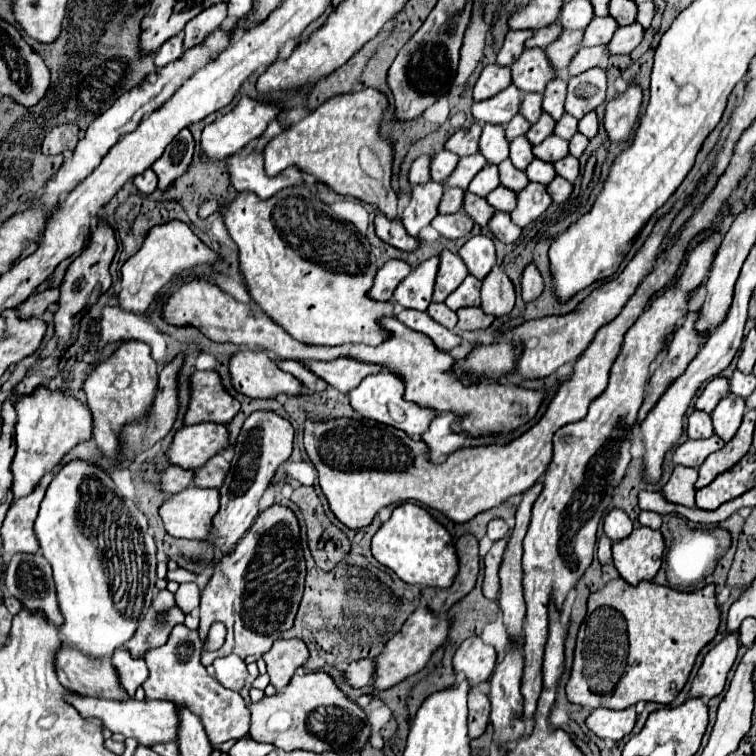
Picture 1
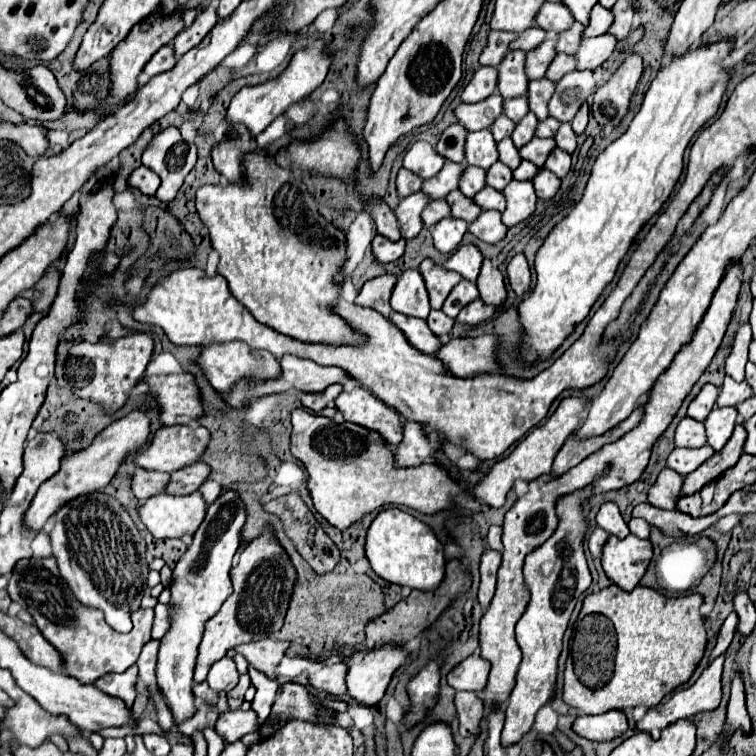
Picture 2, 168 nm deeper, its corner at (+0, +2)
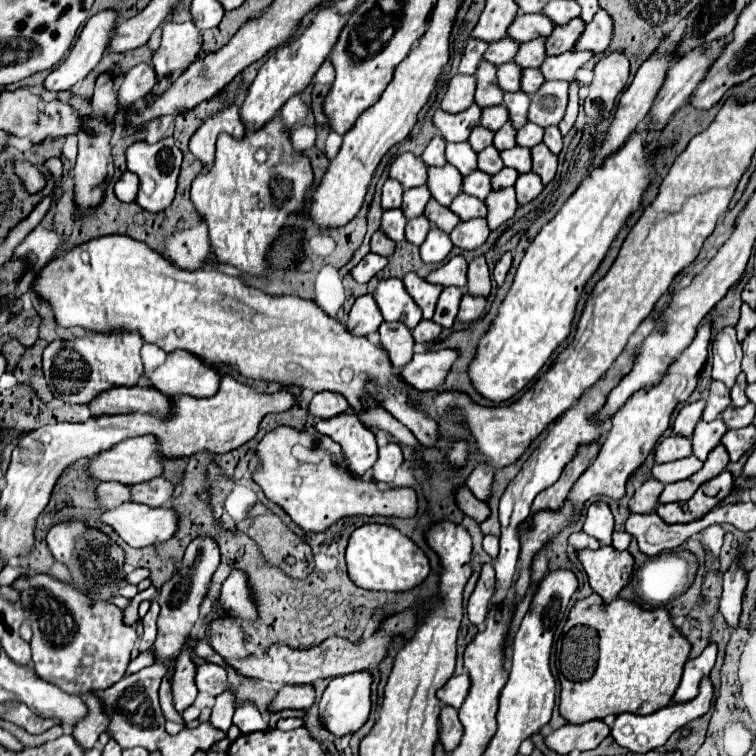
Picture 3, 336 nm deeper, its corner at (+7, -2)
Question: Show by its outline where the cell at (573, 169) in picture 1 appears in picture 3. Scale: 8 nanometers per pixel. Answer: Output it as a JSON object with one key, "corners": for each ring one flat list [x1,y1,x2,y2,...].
{"corners":[[536,144,530,148,532,154,532,170,542,178,542,184,548,184,556,176,558,156,552,154,544,144]]}

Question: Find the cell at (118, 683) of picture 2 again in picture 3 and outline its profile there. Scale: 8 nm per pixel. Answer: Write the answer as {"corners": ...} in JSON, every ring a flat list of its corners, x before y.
{"corners":[[88,694,82,700,86,704,86,708,88,708,88,716,74,724,72,736,74,736,74,740,78,740,80,748,90,750,90,748,94,748,98,736,106,730,110,718,102,712,102,704,100,704,100,700,96,696]]}

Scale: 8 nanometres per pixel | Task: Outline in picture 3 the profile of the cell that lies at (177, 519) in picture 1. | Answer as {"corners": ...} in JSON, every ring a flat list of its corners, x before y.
{"corners":[[124,502,118,508,106,510,100,516,100,522,108,524,132,548,166,542,174,536,178,528,176,512,134,502]]}

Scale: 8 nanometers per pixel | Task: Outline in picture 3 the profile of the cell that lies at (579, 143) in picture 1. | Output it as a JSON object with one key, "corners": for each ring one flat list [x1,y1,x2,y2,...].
{"corners":[[548,126,544,130,544,144,548,146,548,150,552,154,558,154,562,150,562,134,560,134,558,126]]}

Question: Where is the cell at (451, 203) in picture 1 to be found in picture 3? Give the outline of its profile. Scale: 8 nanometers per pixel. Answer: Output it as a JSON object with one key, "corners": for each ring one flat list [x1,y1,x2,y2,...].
{"corners":[[418,216,414,220,408,220,408,224,406,224,406,240,410,244,420,246,426,240,428,230,430,230,430,222,424,216]]}

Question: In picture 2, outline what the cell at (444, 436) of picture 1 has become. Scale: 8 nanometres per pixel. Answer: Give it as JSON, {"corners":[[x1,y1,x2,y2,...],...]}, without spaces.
{"corners":[[407,422,403,428,403,442,395,450,395,460,399,466,419,466,429,462,435,452,443,450,441,440,431,440,423,434,423,424]]}

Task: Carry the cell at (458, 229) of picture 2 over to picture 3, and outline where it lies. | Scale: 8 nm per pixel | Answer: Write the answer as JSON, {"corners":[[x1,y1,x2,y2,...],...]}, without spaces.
{"corners":[[432,226,424,244,420,246,420,256,426,264,438,264,448,256,450,250,452,250,450,236,446,232,440,232,440,228]]}

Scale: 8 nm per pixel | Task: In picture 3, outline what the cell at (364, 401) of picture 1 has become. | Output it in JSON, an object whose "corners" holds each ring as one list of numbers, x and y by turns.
{"corners":[[340,414,330,420,318,420,314,428,340,444,342,458,336,458,336,464,342,464,352,476,362,478,366,470,374,466,378,456,374,434,364,428,356,416]]}

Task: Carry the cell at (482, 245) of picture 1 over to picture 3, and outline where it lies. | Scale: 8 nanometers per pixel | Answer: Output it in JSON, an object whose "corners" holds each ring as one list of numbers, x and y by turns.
{"corners":[[454,256,450,262,436,268,434,272,430,272,426,276,426,280,432,284,440,284,440,286,464,288,466,286,466,270,468,270,468,262,462,256]]}

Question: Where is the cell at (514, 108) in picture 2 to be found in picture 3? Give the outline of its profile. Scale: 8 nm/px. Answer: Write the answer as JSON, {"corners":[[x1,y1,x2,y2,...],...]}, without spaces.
{"corners":[[492,106,492,108,484,108,482,116,480,116,480,126,496,132,498,128,502,128,508,122,508,110,504,106]]}

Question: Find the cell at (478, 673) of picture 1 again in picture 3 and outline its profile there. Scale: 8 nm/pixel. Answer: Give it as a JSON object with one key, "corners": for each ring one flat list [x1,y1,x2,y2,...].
{"corners":[[460,674,460,676,454,676,450,678,440,690,438,690,438,698,446,704,446,706,452,706,452,708,460,708,466,694,468,694,468,686,470,686,470,678,468,674]]}

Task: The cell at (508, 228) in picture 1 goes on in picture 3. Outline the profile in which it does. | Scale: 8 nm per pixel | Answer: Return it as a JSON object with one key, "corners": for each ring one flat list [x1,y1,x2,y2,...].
{"corners":[[472,218,468,222,460,222,450,232,450,240,454,246,462,250,474,250,486,242,488,234,490,234,490,228,484,222,484,218]]}

